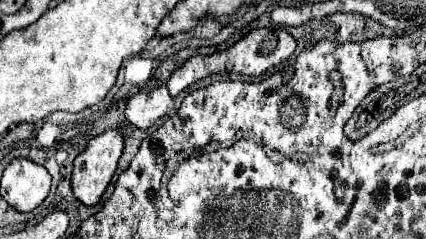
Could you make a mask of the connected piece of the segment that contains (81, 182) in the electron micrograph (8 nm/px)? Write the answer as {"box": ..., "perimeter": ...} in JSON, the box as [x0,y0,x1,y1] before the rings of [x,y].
{"box":[73,131,123,207],"perimeter":[[[105,131],[103,135],[93,137],[87,143],[85,151],[77,155],[73,163],[73,193],[83,205],[93,207],[95,203],[99,203],[117,169],[121,153],[123,153],[121,133]]]}

